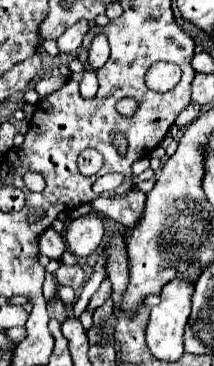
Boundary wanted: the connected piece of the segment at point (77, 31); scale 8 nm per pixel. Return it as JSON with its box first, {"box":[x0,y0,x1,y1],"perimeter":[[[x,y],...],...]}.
{"box":[58,19,88,53],"perimeter":[[[84,19],[78,21],[76,25],[68,27],[68,29],[60,35],[60,39],[58,39],[60,53],[74,53],[74,51],[78,51],[86,33],[88,33],[88,21],[84,21]]]}

